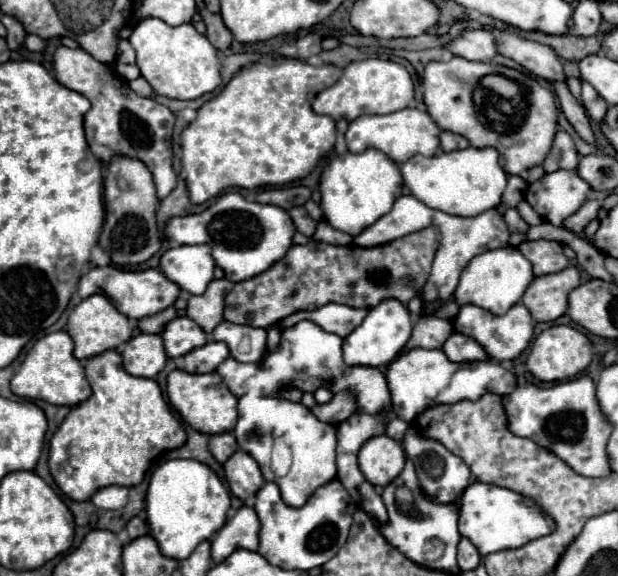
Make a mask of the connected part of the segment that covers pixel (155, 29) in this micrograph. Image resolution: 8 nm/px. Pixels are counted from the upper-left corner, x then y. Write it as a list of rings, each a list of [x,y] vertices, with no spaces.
[[[149,17],[133,29],[129,43],[137,53],[137,67],[141,69],[141,75],[157,95],[165,95],[169,99],[197,99],[221,85],[217,49],[205,35],[195,31],[191,23],[171,27],[161,19]]]

